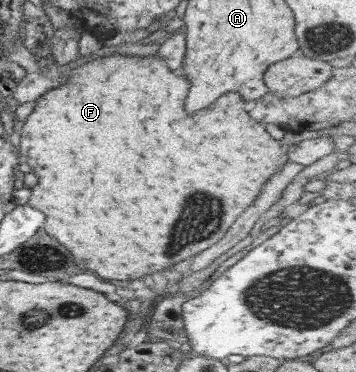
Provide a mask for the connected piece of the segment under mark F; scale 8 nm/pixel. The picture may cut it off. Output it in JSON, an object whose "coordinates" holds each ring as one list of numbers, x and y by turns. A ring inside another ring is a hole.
{"coordinates":[[109,53,109,55,103,55,103,57,93,57,91,61,85,61,81,65,69,67,69,71,65,75,67,77,61,83,65,87,55,87,55,89,49,89,47,93,40,95,35,100,33,111,27,115,25,121,18,125,18,153,30,167,31,173,37,177,37,184,31,187,26,203,29,204,29,207,37,209,45,215,45,225,42,225,42,228,53,239,57,239,67,251,71,251,73,263,77,267,89,269,103,279,127,281,127,279,143,277,147,273,165,269,173,263,179,263,179,261,183,261,187,257,193,257,195,253,207,249,227,231,227,227,235,221,235,217,245,207,249,207,253,203,253,199,255,199,261,187,265,185,265,181,279,173,280,167,287,160,291,160,287,155,287,147,281,145,279,140,271,138,265,132,263,125,247,115,247,112,243,109,241,96,237,93,225,93,225,95,221,95,221,99,213,101,211,107,205,107,205,109,201,109,193,115,187,115,183,111,183,99,187,95,187,81,183,77,173,75,157,55,126,57,125,55]]}

